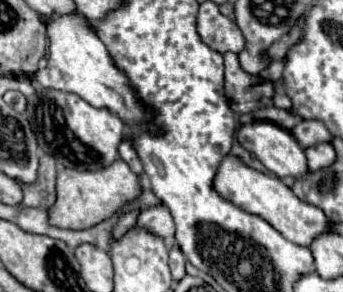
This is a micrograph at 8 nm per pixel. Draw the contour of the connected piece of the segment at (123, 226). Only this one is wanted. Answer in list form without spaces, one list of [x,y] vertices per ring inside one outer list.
[[[129,212],[129,214],[123,214],[123,216],[119,218],[119,224],[115,226],[115,230],[111,232],[111,238],[113,238],[113,240],[117,240],[117,236],[125,236],[125,232],[127,232],[129,228],[133,228],[133,226],[135,226],[137,214],[139,214],[139,212]]]

